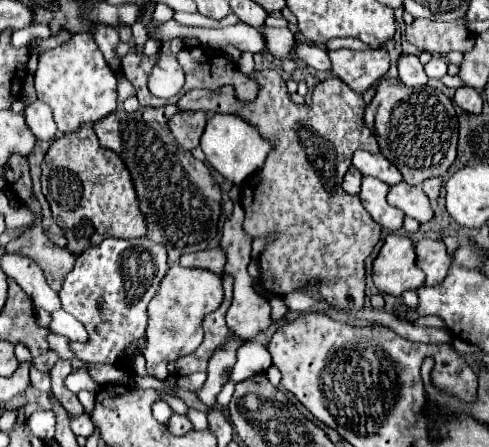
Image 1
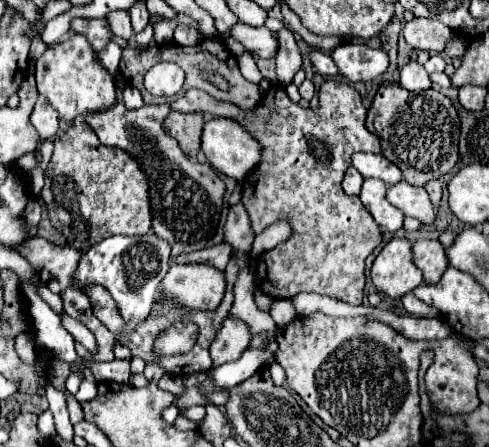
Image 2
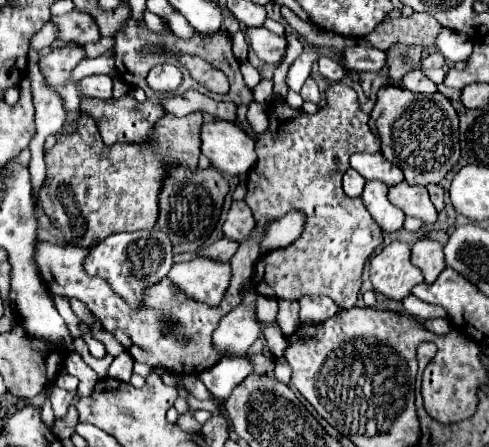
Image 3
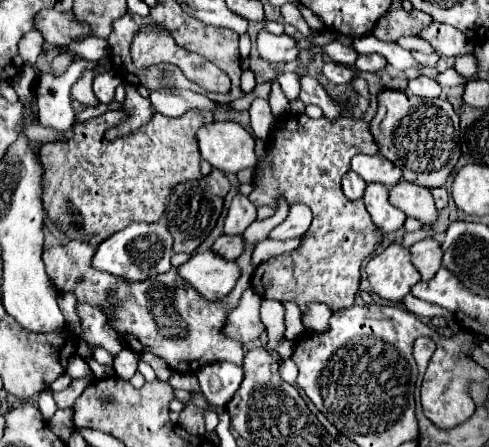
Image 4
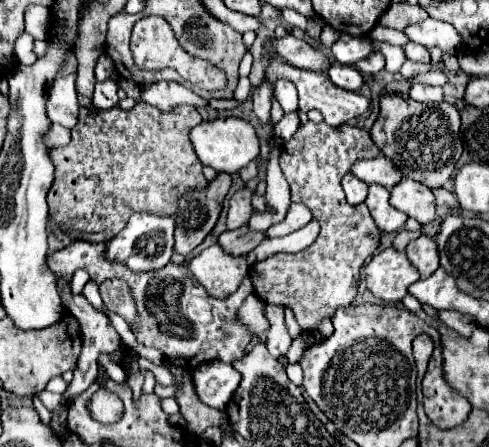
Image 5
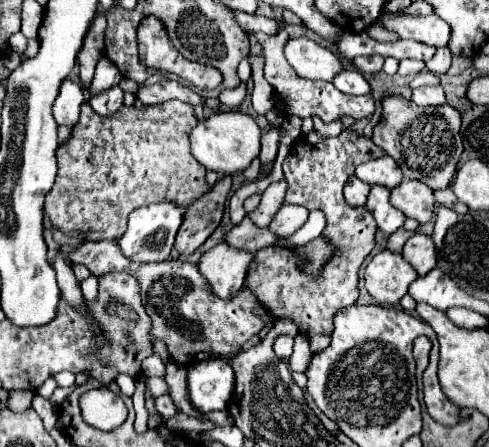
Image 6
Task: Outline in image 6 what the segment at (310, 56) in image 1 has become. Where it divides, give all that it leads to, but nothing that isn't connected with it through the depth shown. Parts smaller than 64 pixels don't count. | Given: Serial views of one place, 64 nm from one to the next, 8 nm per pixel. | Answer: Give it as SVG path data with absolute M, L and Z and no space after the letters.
M344 70L340 72L340 76L336 76L334 86L344 92L344 94L352 94L352 96L360 96L360 94L370 94L370 86L364 80L364 76L358 70Z

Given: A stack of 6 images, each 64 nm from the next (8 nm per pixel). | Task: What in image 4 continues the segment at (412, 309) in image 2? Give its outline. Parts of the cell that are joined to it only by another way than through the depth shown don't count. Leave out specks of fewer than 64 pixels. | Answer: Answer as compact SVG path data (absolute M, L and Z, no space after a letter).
M408 294L402 302L404 302L404 306L406 306L412 314L416 314L416 316L420 316L420 318L434 318L434 316L446 316L448 320L452 318L452 314L448 314L448 312L446 312L446 310L442 310L440 306L426 304L426 302L422 302L422 300L414 298L412 294Z

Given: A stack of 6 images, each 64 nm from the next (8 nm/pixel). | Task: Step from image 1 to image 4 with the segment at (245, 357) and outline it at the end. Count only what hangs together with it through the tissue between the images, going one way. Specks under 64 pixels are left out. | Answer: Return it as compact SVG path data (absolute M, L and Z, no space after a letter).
M214 362L202 366L196 372L196 376L198 376L202 396L210 404L222 408L228 404L228 400L232 400L236 388L242 382L244 370L242 366L236 366L232 362Z

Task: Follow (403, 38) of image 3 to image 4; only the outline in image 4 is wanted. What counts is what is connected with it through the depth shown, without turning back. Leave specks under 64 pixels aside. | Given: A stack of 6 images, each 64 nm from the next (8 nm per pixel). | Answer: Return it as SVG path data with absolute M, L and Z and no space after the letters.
M392 8L378 20L372 34L380 40L394 42L398 36L418 36L420 28L428 22L432 22L432 18L422 10L408 12L404 8Z

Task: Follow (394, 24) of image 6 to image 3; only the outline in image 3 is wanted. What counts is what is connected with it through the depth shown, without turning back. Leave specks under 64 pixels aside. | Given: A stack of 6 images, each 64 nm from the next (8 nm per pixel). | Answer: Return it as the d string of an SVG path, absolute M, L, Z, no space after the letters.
M442 28L440 34L436 36L436 48L444 54L446 60L458 62L466 60L472 54L472 40L464 36L464 32Z

